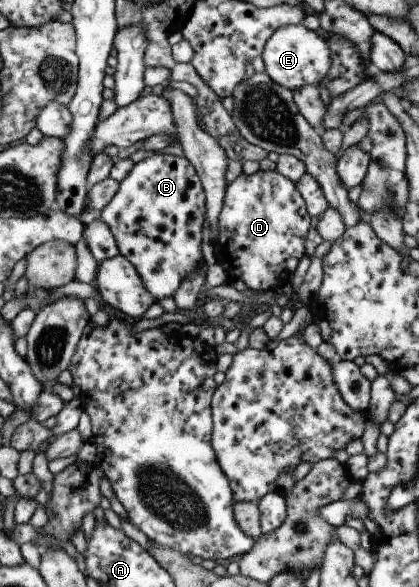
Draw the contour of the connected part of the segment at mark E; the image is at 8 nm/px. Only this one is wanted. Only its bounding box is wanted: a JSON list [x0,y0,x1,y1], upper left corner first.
[260,25,331,92]

